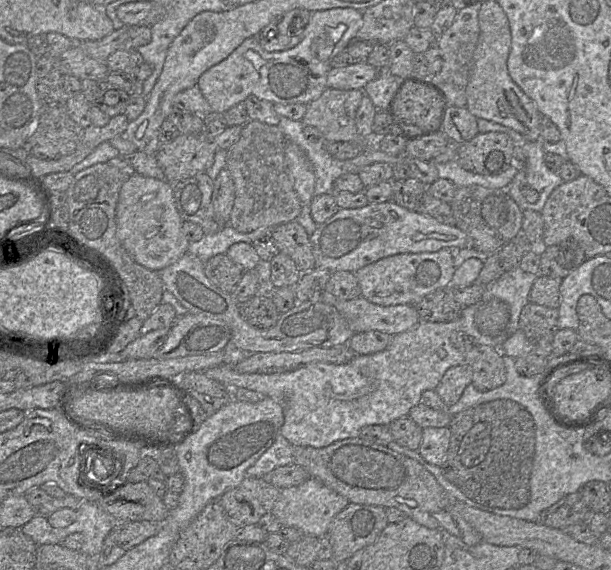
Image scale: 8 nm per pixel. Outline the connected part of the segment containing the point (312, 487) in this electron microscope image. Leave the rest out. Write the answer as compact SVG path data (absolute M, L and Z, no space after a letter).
M309 478L300 485L280 489L279 497L271 512L283 527L293 527L303 536L321 538L327 536L333 518L341 512L349 501L327 488L315 478Z

